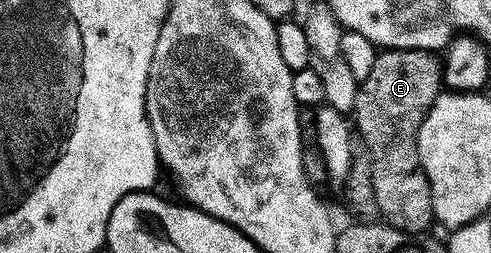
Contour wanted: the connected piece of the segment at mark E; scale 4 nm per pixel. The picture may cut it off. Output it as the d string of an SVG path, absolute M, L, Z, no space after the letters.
M387 49L379 52L372 63L372 69L358 86L352 110L352 121L356 126L357 136L370 152L370 162L374 168L372 187L376 187L376 203L380 203L381 220L411 235L424 232L434 221L430 184L418 163L417 138L426 112L444 89L443 62L434 57L437 56L425 49Z

